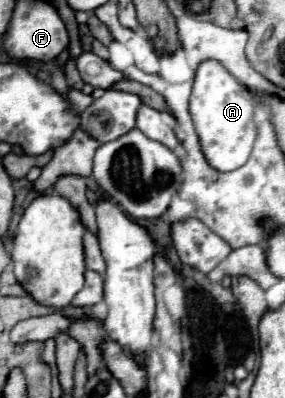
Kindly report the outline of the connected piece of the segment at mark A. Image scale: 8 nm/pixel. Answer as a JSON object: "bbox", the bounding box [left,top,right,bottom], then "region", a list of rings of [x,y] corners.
{"bbox":[190,61,256,171],"region":[[[206,61],[198,67],[190,95],[190,115],[200,137],[202,151],[214,169],[234,171],[248,161],[256,139],[254,99],[250,91],[220,63]]]}

